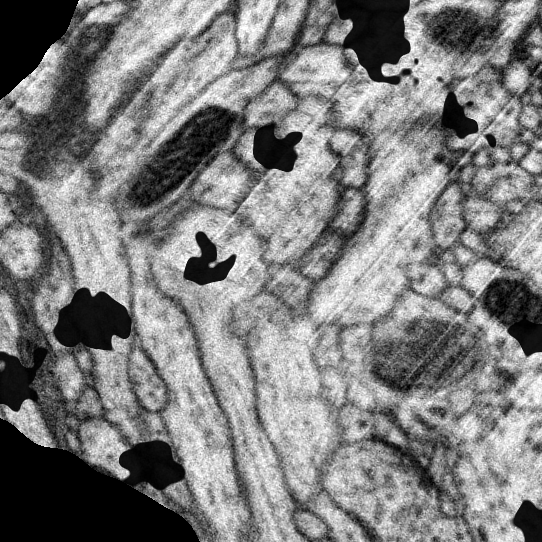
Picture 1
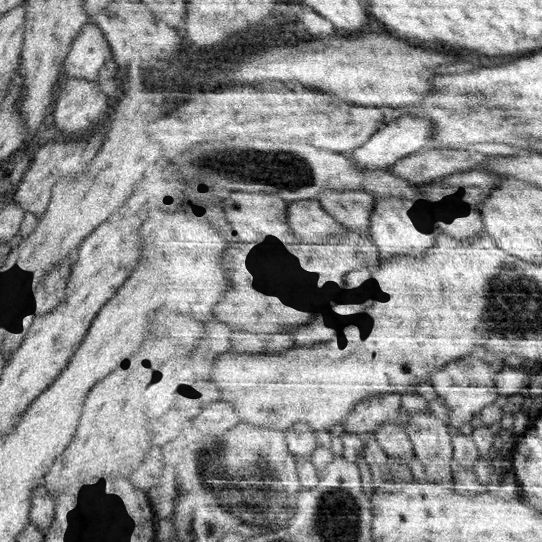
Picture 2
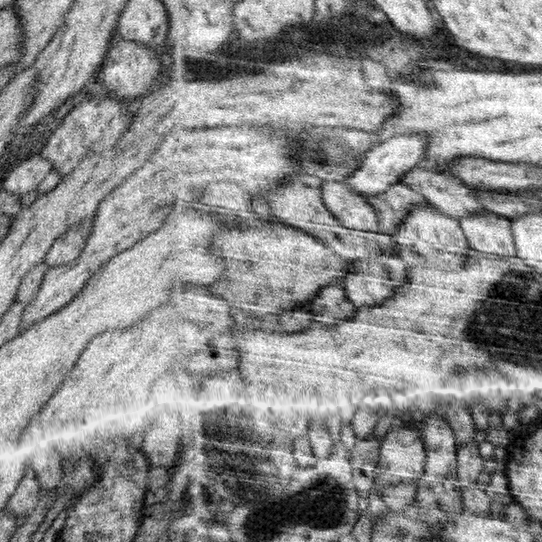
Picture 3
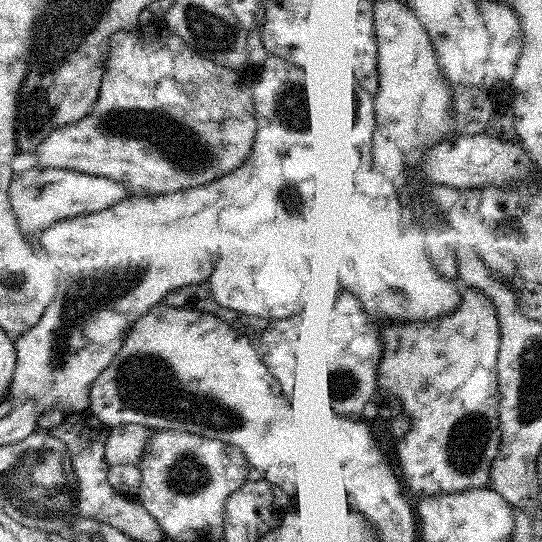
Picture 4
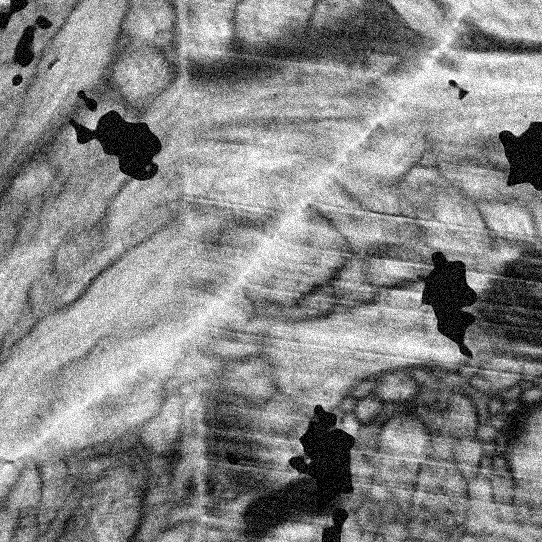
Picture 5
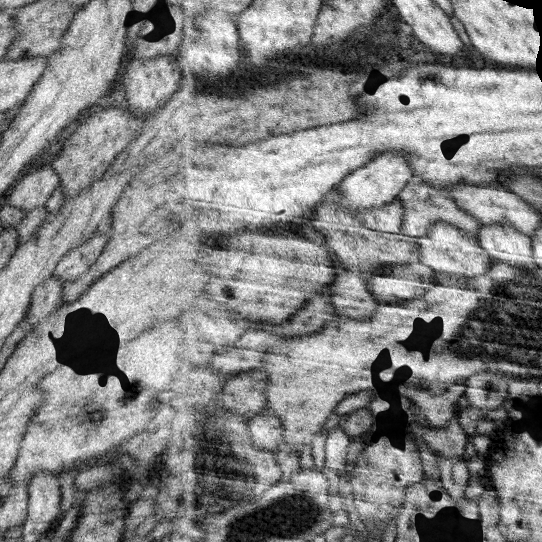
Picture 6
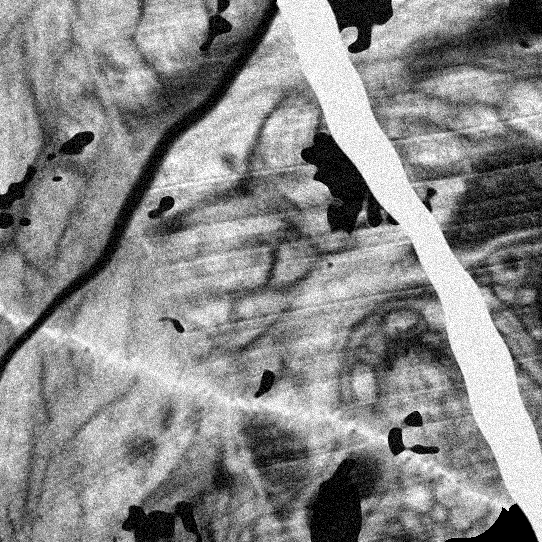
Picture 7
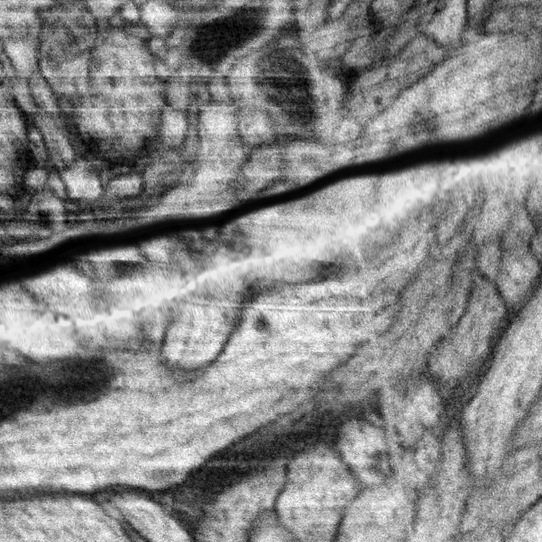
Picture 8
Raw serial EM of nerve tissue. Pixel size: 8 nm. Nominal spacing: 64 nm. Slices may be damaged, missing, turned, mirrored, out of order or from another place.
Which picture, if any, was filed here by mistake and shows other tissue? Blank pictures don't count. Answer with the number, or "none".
4

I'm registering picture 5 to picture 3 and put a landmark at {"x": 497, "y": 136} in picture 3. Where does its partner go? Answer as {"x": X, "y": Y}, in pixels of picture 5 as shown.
{"x": 512, "y": 115}

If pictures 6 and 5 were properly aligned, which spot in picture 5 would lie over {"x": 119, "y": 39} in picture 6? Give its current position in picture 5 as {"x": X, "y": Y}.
{"x": 114, "y": 37}

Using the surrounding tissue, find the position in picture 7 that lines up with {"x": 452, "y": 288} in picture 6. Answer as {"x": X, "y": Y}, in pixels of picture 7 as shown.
{"x": 438, "y": 179}

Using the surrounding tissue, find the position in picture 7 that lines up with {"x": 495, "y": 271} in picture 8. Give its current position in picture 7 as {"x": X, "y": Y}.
{"x": 34, "y": 281}

